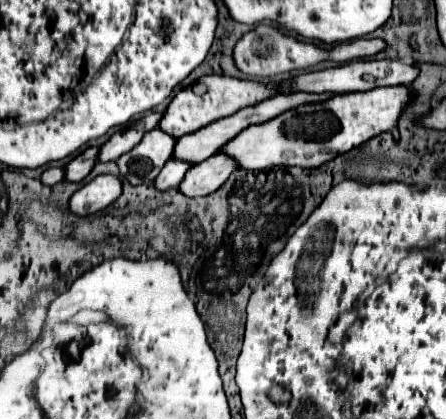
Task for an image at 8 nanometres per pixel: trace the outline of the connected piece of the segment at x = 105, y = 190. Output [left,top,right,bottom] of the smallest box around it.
[71,175,123,215]

